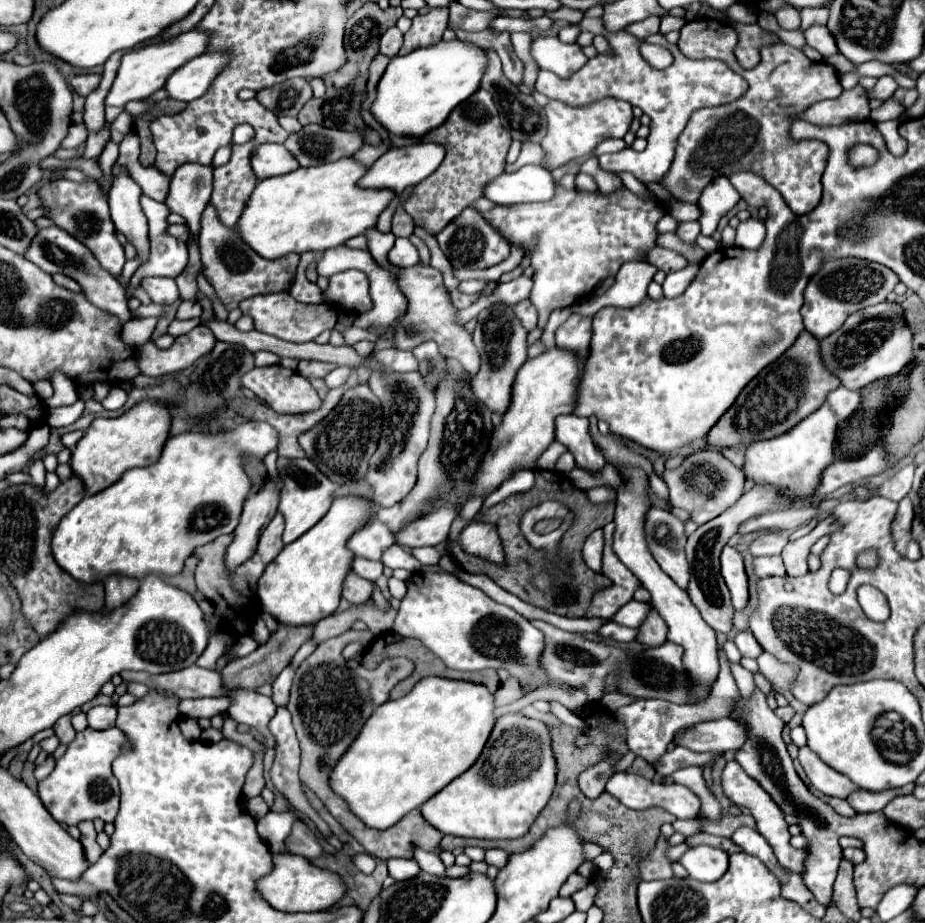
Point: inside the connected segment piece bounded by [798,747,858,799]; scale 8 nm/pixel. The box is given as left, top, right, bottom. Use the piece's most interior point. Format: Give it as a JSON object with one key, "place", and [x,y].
{"place":[825,779]}

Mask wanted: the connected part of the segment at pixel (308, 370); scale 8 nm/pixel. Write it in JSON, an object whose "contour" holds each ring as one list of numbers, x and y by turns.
{"contour":[[300,361,298,365,298,373,306,379,324,379,332,369,336,369,336,365,328,365,322,361]]}

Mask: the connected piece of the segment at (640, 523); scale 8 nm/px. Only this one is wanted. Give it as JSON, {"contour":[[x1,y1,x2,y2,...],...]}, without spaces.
{"contour":[[624,469,620,471,624,475,624,487,618,489,618,499,616,499,616,531,614,531,614,551,618,559,640,579,640,583,650,591,652,599,650,603,658,609,662,619,668,623,668,639,684,647,684,671,688,673,690,681,690,705,706,701,712,685,718,677,718,643,716,643,716,631,706,625,706,621,700,617,696,605,690,601,688,593,680,589,654,561,652,553,646,547,644,541,644,513,650,509,648,501,644,501,644,489,648,487,644,471,638,469]]}

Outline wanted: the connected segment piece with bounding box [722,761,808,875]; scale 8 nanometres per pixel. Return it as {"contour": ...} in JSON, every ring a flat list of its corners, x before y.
{"contour":[[728,761,724,771,722,771,722,789,724,795,734,803,734,805,744,805,750,809,752,817,756,819,756,829,766,837,766,841,770,843,770,847,774,849,774,855,778,859,778,863,786,869,792,869,796,873,804,873,806,871,806,859,808,853,804,849,796,849,790,845,792,835,788,833,788,823,784,819,784,813,780,811,780,807,774,803,774,799,760,787,760,783,756,779,752,779,750,775,746,775,746,771,736,763,736,761]]}

